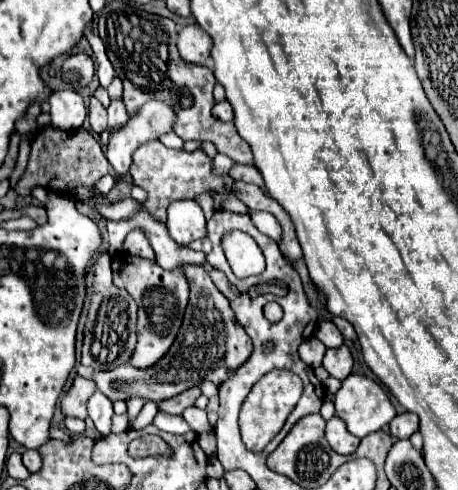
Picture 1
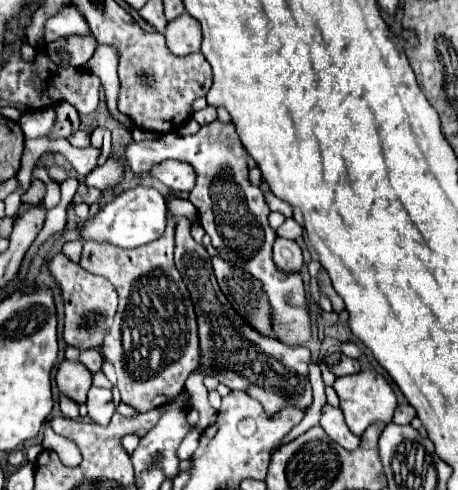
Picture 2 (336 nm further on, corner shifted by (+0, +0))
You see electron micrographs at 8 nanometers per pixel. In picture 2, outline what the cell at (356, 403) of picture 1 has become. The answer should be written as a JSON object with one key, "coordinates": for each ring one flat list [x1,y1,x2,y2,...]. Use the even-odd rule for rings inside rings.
{"coordinates":[[360,371,356,375,338,377,334,381,334,389,340,397,340,409,344,413,344,419,346,419,346,423,354,435,362,435,376,421,382,421,382,423,392,421,392,415,396,409,396,395,392,391,392,387,388,385,388,381,380,373]]}

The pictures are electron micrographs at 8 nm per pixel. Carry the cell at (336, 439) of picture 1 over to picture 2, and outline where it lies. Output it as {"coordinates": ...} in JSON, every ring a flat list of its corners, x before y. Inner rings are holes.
{"coordinates":[[326,405,324,411,322,411,320,425,322,425,322,429,324,429,338,445,342,445,344,449,354,451,354,449,360,445,360,437,356,437,356,435,348,429,348,425,346,425,344,415,342,415,340,409]]}

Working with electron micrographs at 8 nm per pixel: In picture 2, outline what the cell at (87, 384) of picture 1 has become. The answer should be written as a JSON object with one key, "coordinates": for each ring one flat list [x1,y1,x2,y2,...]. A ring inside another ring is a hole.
{"coordinates":[[62,361,56,373,56,385,62,395,82,405,86,403,86,393,92,385,92,373,82,363]]}

